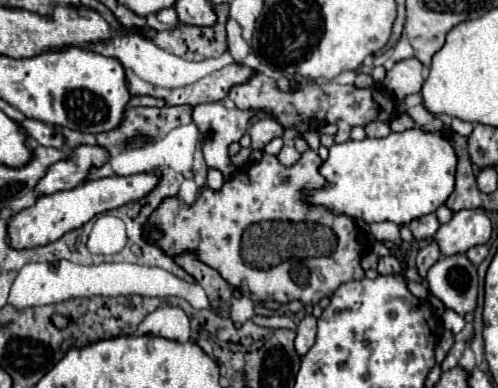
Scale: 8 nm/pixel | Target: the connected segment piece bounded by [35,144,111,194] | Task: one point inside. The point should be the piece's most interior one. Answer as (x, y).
(74, 170)

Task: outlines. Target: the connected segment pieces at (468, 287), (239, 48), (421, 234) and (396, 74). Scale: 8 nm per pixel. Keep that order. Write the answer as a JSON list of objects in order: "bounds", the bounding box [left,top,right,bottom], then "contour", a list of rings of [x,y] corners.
[{"bounds":[427,254,479,316],"contour":[[[465,254],[439,258],[427,272],[427,286],[431,294],[461,316],[477,308],[479,274]]]},{"bounds":[227,18,249,64],"contour":[[[231,18],[227,20],[227,50],[231,52],[235,64],[243,64],[245,56],[249,54],[249,46],[241,34],[241,26],[237,26],[237,22],[233,22]]]},{"bounds":[409,214,439,240],"contour":[[[427,214],[423,218],[417,218],[409,224],[409,230],[413,232],[415,240],[425,240],[425,238],[433,238],[435,232],[439,230],[439,220],[435,214]]]},{"bounds":[383,58,423,98],"contour":[[[417,58],[397,62],[391,70],[387,70],[387,76],[383,80],[383,88],[387,88],[395,98],[415,94],[421,90],[421,86],[423,86],[423,66]]]}]

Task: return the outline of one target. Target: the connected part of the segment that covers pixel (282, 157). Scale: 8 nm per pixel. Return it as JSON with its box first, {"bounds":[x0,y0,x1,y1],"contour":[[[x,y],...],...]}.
{"bounds":[277,146,301,166],"contour":[[[285,146],[279,154],[277,154],[277,158],[279,158],[279,162],[281,164],[285,164],[285,166],[291,166],[293,162],[297,162],[299,158],[301,158],[301,154],[293,148],[293,146]]]}

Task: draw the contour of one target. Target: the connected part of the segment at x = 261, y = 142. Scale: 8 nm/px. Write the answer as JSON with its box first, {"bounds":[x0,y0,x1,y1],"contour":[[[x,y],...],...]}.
{"bounds":[249,118,285,148],"contour":[[[261,118],[261,120],[257,120],[253,126],[251,126],[251,130],[249,130],[249,134],[251,134],[251,140],[253,140],[253,148],[263,148],[267,142],[271,142],[273,138],[279,138],[279,136],[283,136],[283,132],[285,132],[285,128],[275,120],[275,118]]]}

